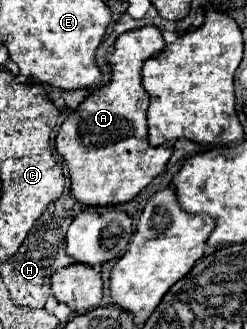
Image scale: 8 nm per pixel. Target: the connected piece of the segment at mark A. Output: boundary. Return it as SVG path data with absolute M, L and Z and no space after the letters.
M142 26L130 32L124 32L116 40L116 50L108 56L112 64L112 78L110 84L98 88L92 96L88 96L60 126L56 136L56 152L62 156L64 166L70 174L70 196L76 198L84 206L120 206L130 202L144 190L166 166L172 148L160 146L154 148L148 144L148 124L146 124L146 110L148 110L148 92L142 86L142 64L158 56L166 48L162 32L156 26Z

